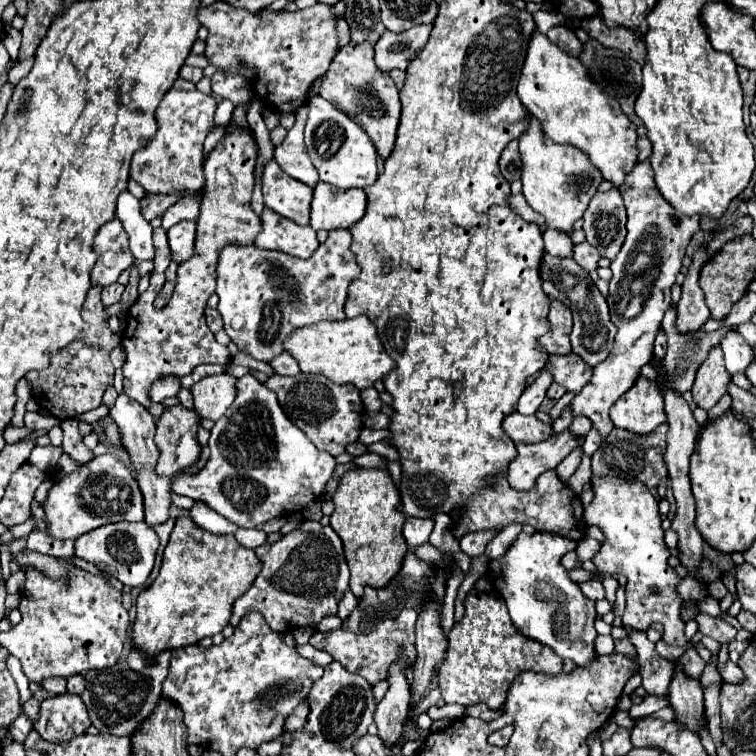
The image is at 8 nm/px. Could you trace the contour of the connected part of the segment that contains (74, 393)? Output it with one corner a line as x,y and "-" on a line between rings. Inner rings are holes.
91,287
87,299
81,309
83,329
73,343
69,343
63,351
51,355
51,365
45,371
29,371
25,377
31,383
33,399
37,405
49,415
57,419
73,419
81,413
97,409
101,405
103,393
109,385
113,385
115,367
109,359
109,353
121,343
119,335
109,331
107,319
115,313
115,307
103,307
101,303
101,287

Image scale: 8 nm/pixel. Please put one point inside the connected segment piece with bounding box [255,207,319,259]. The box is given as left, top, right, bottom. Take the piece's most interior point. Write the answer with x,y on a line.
278,233

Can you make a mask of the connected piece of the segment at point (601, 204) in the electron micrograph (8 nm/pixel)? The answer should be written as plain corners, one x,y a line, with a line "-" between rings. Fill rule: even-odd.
615,187
611,191
597,193
583,213
583,231
587,243
597,247
599,255
607,259
615,259
619,253
619,247
623,245
627,233
625,223
627,213
623,199

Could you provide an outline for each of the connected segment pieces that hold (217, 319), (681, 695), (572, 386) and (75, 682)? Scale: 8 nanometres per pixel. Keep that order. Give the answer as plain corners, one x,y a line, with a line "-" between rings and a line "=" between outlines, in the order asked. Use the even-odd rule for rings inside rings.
207,307
205,317
207,317
207,325
209,325
209,329
211,329
213,333
223,327
223,321
221,321
221,315
219,315
217,309
209,309
209,307
=
675,663
675,673
669,685
669,701
675,709
675,721
685,725
687,729
699,733
703,721
703,687
701,681
689,677
679,663
=
549,355
543,367
555,383
563,385
571,393
579,393
591,379
591,369
583,363
583,359
575,359
575,355
=
73,675
73,677
67,679
67,693
81,695
81,693
83,693
83,687
85,687
85,679
83,679
83,675

